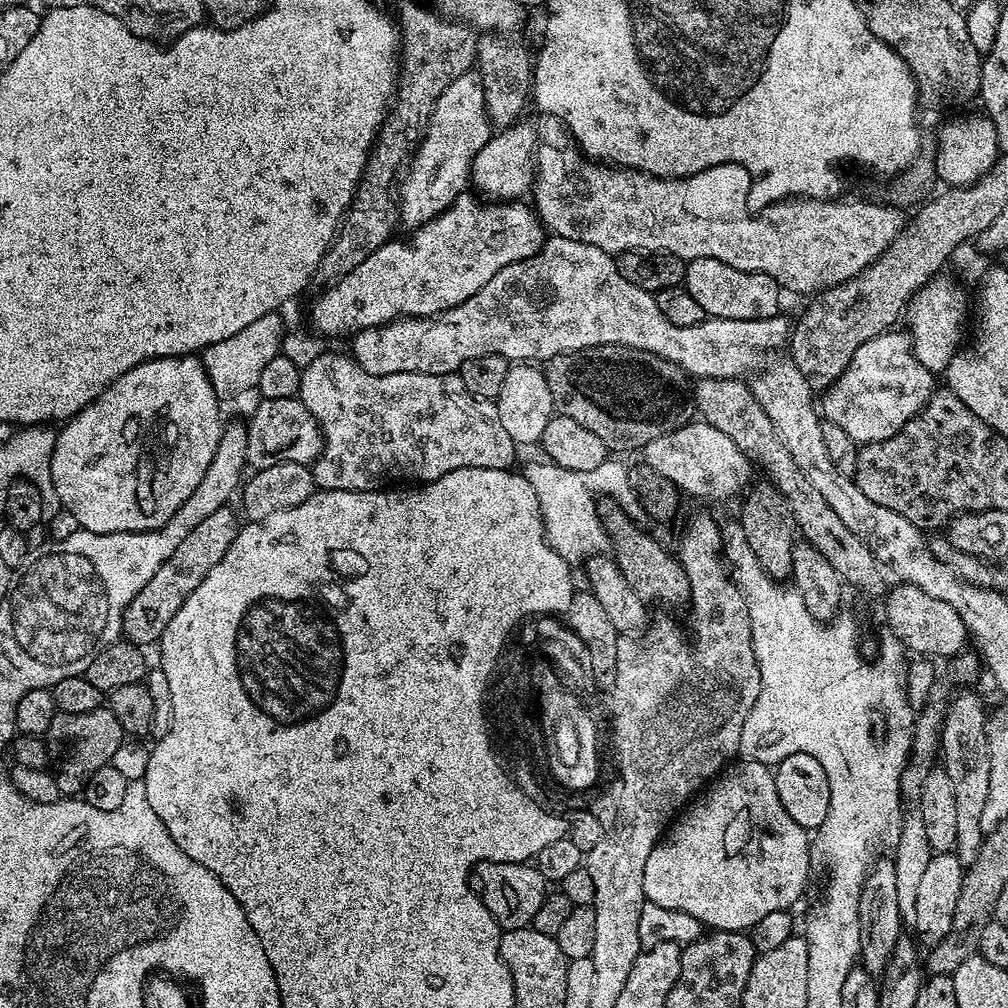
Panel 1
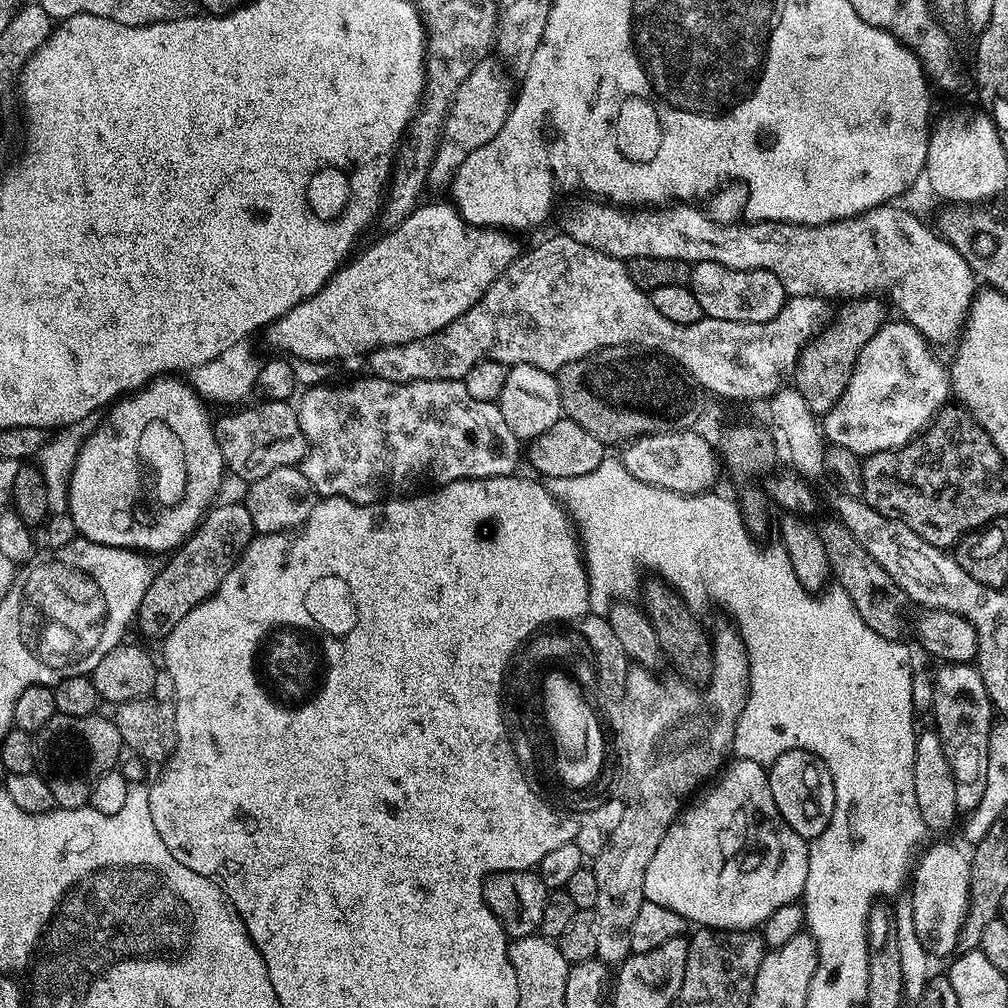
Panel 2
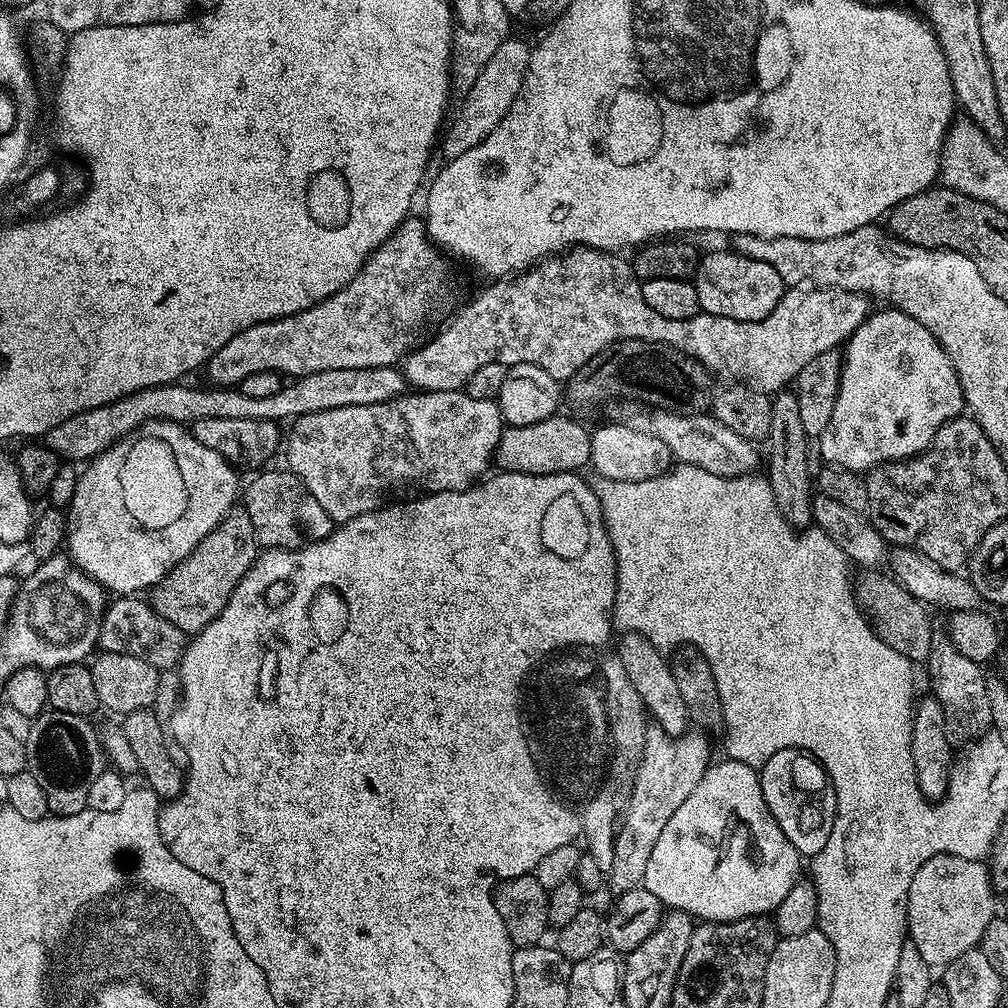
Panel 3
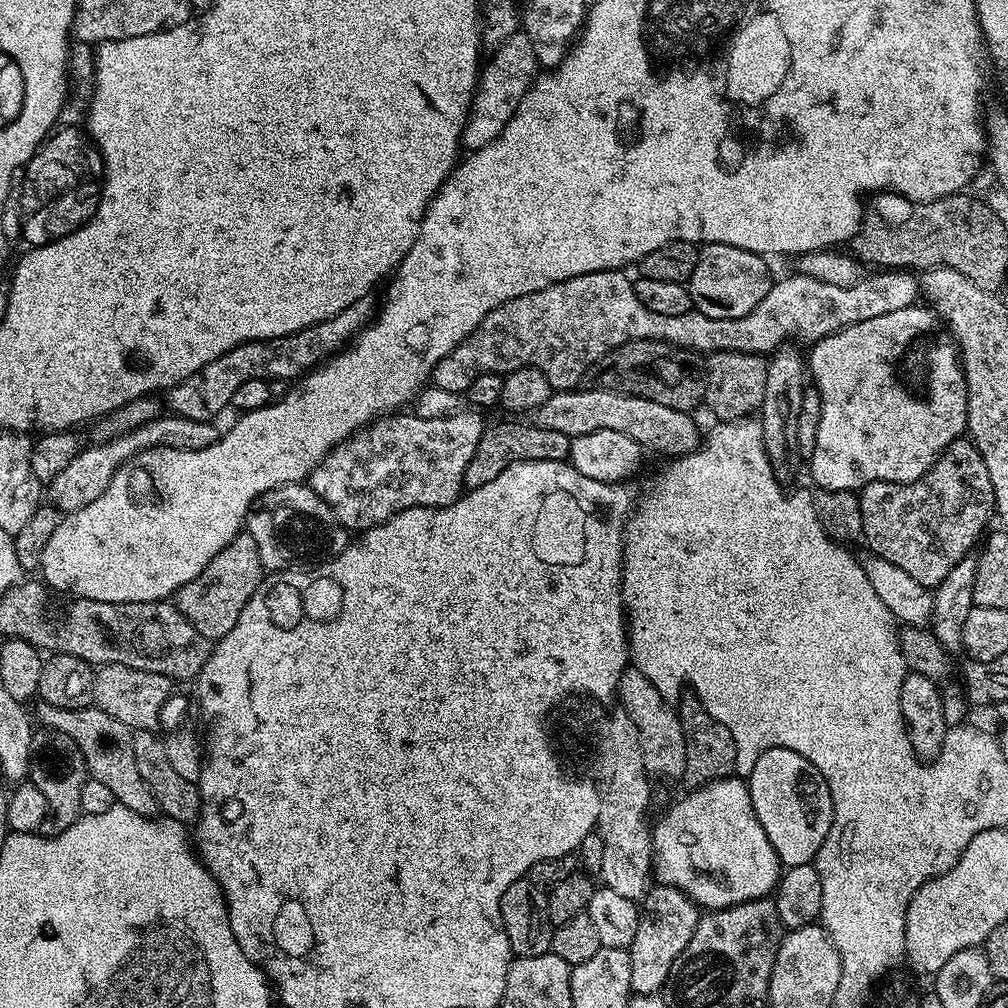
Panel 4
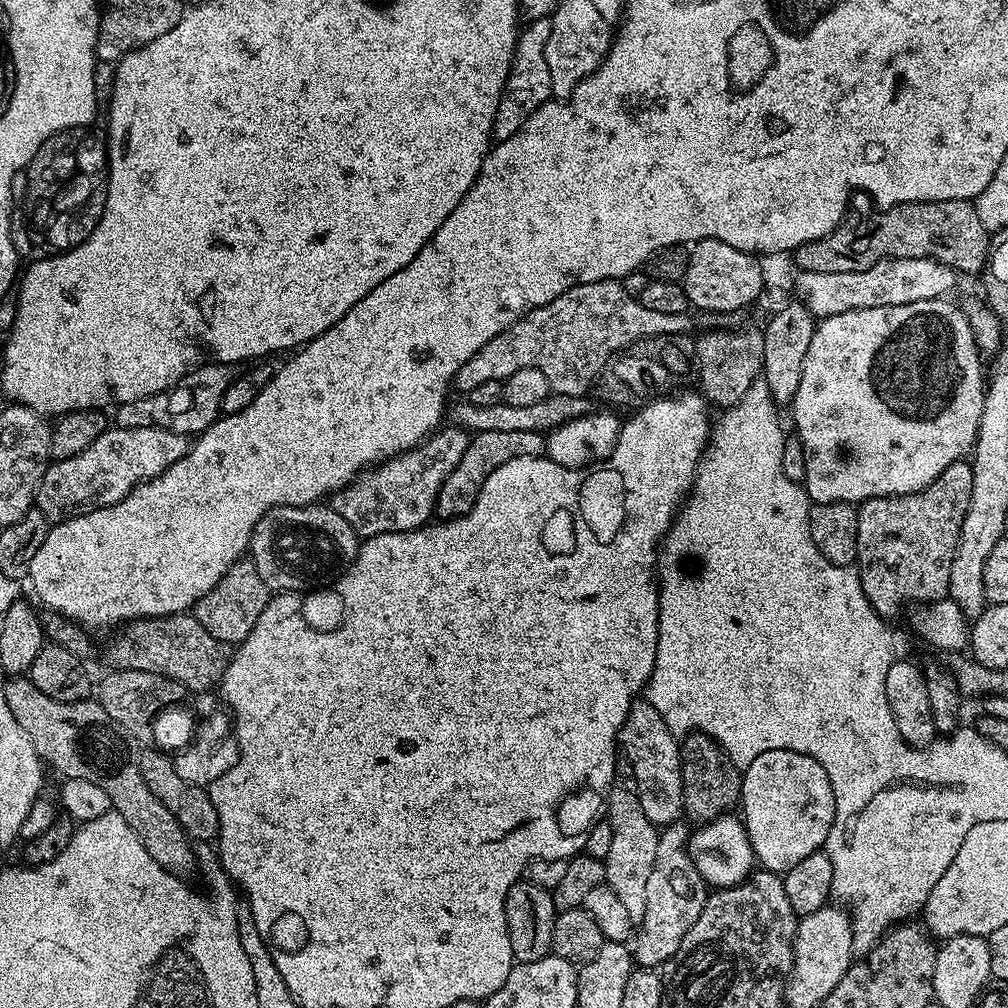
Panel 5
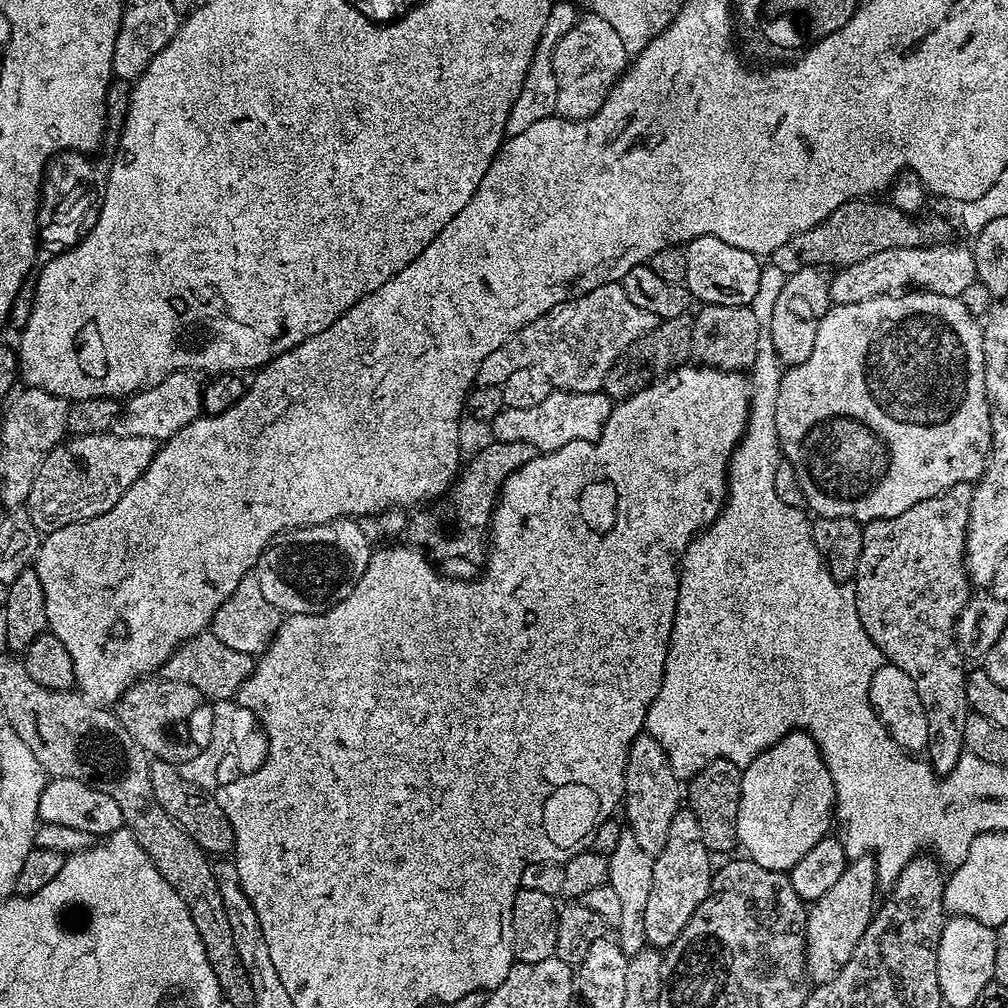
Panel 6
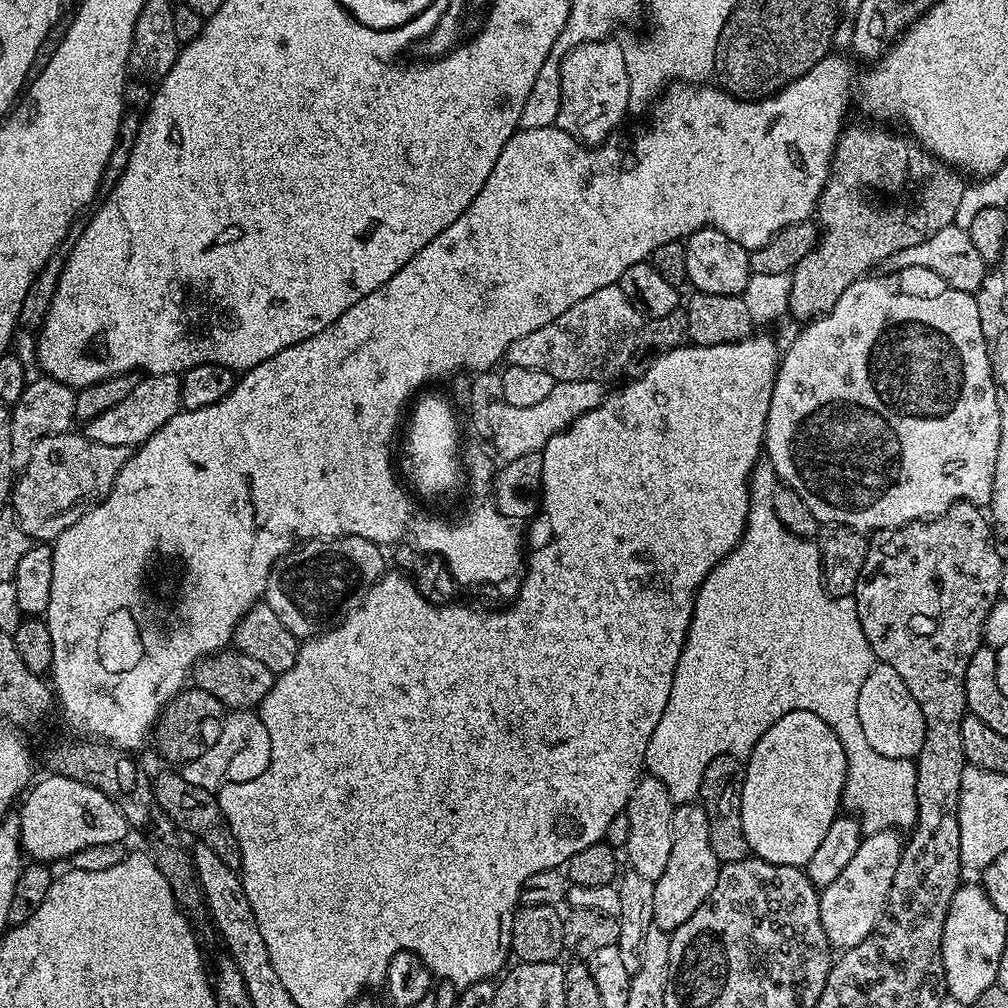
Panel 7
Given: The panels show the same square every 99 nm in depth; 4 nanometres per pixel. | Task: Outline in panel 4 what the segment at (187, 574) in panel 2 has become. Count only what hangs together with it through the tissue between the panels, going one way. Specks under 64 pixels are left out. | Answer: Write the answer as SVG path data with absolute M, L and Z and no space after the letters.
M247 534L236 536L225 548L186 586L177 590L174 603L178 611L210 642L221 640L238 622L238 614L246 606L246 602L258 590L262 579L262 569L258 558L258 545L254 543L254 538Z

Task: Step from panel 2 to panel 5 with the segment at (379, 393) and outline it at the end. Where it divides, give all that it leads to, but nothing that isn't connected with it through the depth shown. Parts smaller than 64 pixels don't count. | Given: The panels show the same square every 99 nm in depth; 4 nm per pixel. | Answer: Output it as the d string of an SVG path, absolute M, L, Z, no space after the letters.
M459 426L451 427L441 427L420 447L401 452L391 460L361 472L347 488L331 497L330 507L342 514L361 538L424 527L433 519L442 482L450 478L450 470L454 470L462 454L466 454L469 433Z

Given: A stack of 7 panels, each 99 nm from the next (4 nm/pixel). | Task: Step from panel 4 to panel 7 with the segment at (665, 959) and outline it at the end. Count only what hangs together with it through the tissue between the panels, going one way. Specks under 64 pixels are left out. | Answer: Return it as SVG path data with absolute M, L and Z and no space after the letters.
M698 802L675 805L672 809L672 845L670 846L670 862L666 862L666 870L662 878L654 882L654 918L655 927L671 934L714 890L714 882L718 882L721 863L716 859L714 850L710 850L710 822L706 818L706 810Z

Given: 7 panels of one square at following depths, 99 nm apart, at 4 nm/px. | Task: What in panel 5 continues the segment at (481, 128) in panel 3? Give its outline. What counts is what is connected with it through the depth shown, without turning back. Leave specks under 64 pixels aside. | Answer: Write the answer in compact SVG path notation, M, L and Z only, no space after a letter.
M545 18L534 20L523 25L516 38L516 53L512 59L512 69L508 80L504 83L504 93L500 96L498 110L494 114L492 139L499 142L510 138L547 100L553 99L550 86L550 70L546 66L546 42L552 33L552 21Z

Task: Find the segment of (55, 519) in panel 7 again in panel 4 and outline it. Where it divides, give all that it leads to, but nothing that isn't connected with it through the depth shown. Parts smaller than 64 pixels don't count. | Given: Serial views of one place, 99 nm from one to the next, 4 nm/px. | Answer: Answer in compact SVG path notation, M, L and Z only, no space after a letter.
M161 414L138 430L95 443L92 446L94 448L81 447L74 462L70 462L70 466L66 466L66 470L62 470L58 478L47 484L47 499L61 514L82 510L82 506L90 506L90 502L94 502L94 498L98 498L98 494L102 494L102 490L110 486L110 478L114 478L116 471L139 452L145 452L148 448L177 448L180 452L206 450L206 446L214 446L222 435L221 429L216 429L216 426L210 420L191 420L175 414Z

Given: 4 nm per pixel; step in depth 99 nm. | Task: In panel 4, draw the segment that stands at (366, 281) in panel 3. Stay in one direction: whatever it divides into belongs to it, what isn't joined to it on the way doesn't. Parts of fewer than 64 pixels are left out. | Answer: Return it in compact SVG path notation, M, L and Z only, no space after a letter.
M365 298L354 302L346 310L342 310L342 314L338 314L329 320L323 320L321 324L316 324L313 328L307 328L301 332L296 332L292 336L284 336L282 338L274 338L273 340L255 340L254 342L246 342L242 346L238 346L234 350L230 350L226 354L222 354L218 358L214 358L214 362L210 362L206 366L202 366L202 370L198 370L194 374L190 374L190 378L186 378L180 384L174 385L167 389L168 404L173 413L182 418L190 418L191 420L210 420L215 421L216 415L225 407L231 405L234 398L234 390L238 390L238 386L242 386L242 382L250 382L250 378L255 376L259 380L269 382L277 382L276 380L295 381L304 375L305 372L311 372L313 368L325 363L333 354L341 351L355 337L356 333L369 323L370 317L374 312L374 304L372 308L371 299Z

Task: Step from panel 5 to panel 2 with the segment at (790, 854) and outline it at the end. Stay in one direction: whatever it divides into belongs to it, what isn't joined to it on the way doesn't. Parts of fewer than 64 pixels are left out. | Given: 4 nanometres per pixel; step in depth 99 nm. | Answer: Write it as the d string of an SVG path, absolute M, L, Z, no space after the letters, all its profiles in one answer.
M801 748L786 750L768 768L768 781L774 806L778 806L778 814L786 818L790 830L809 842L824 833L834 814L834 782L827 766L815 754Z

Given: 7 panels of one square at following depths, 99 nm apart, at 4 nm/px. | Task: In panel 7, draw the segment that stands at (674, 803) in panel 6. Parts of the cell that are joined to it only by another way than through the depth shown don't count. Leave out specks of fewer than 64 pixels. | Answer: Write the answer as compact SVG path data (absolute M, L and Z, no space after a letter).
M644 774L636 781L628 799L626 815L630 818L630 838L626 838L623 855L628 855L627 867L642 878L655 882L662 878L666 862L670 862L672 845L672 809L674 805L666 786L658 778Z

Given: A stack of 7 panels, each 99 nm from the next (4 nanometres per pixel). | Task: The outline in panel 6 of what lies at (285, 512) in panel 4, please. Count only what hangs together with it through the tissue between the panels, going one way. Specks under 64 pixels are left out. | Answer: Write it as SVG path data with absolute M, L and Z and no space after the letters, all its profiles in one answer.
M352 518L289 528L273 536L262 550L254 575L258 578L258 586L262 586L266 602L270 602L277 612L289 616L322 614L338 606L338 602L354 590L358 578L366 574L373 551L373 541L362 534L359 523Z

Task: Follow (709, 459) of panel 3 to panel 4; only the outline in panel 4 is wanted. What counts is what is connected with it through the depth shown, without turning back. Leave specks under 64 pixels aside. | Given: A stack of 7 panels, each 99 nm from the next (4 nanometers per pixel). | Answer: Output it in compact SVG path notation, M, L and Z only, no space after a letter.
M587 387L553 391L549 400L531 413L531 423L546 430L558 430L570 438L590 434L594 430L614 430L617 434L626 434L626 438L634 438L641 449L653 448L667 458L684 456L700 447L702 428L700 432L695 415L662 406L662 402L654 402L645 396L615 392L609 388Z

